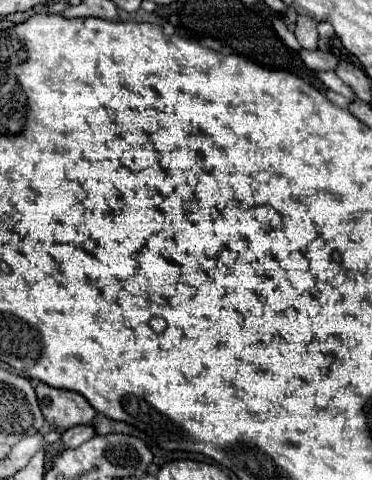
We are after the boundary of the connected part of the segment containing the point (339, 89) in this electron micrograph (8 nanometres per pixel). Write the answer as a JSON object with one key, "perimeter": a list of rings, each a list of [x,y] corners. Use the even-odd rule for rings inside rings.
{"perimeter":[[[318,71],[316,75],[320,77],[320,81],[322,81],[328,89],[332,89],[332,91],[336,91],[336,93],[348,97],[348,99],[356,99],[356,93],[354,93],[334,71]]]}

